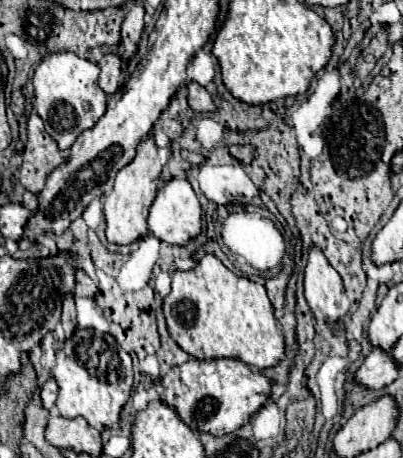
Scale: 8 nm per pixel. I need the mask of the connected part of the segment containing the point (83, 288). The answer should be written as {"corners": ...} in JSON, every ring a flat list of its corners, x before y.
{"corners":[[77,268,75,270,75,296,89,296,89,298,93,298,95,292,97,292,95,282,81,268]]}

